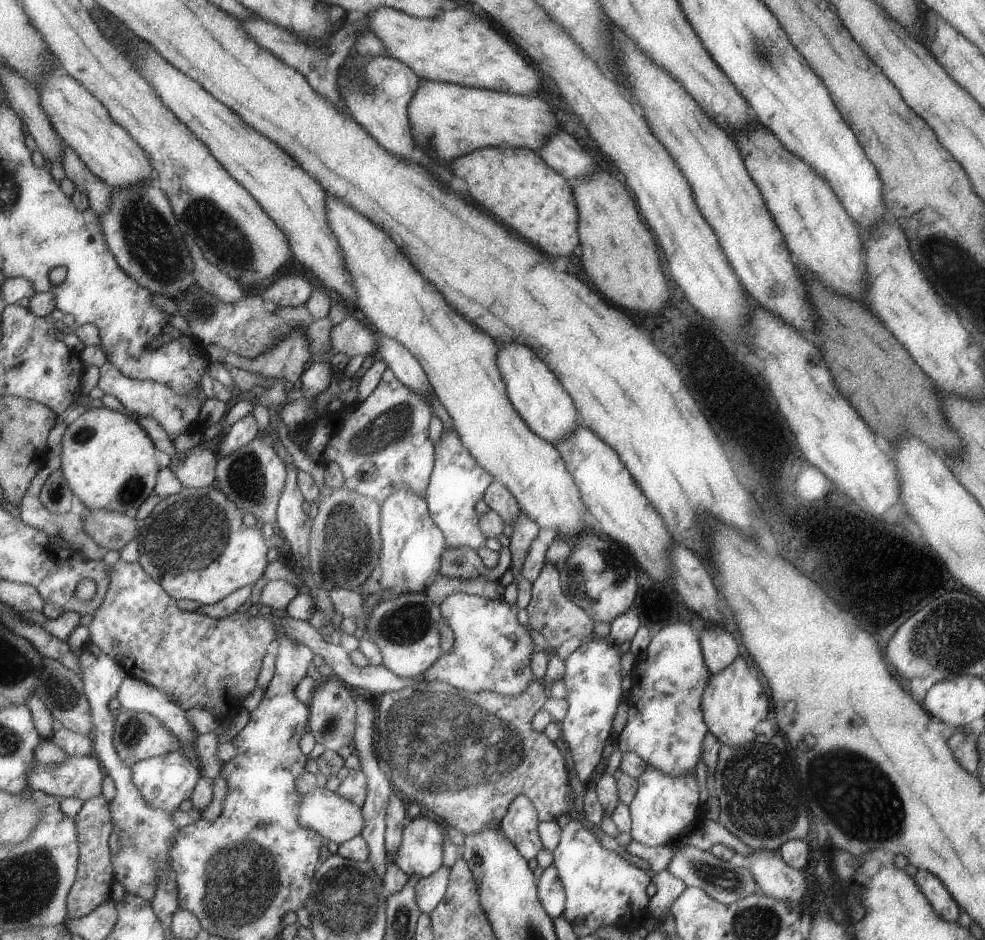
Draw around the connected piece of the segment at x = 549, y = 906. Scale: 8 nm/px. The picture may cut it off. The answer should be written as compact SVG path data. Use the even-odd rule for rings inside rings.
M552 864L543 869L536 888L544 911L551 918L559 916L563 912L566 896L557 869Z

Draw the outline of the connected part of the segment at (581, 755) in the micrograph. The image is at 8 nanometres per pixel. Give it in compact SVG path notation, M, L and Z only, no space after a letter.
M593 637L581 644L562 660L564 662L563 684L566 688L567 710L561 722L560 731L565 746L571 755L576 777L585 784L594 775L601 750L610 735L613 715L620 701L620 680L623 677L619 667L618 647L611 638Z

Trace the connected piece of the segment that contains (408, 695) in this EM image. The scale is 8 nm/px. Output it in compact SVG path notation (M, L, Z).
M531 679L524 691L517 696L497 695L493 691L477 691L467 692L453 685L444 683L443 681L421 681L417 684L413 683L404 689L398 691L389 691L377 698L377 710L379 710L379 726L377 741L377 752L389 764L391 768L391 779L395 784L397 792L401 792L408 804L416 803L421 807L422 812L434 817L437 821L447 826L453 827L458 832L465 835L474 835L481 832L482 829L489 824L498 825L501 818L505 814L508 804L513 800L514 796L523 794L529 799L535 807L539 821L555 821L563 814L567 814L573 805L565 802L565 796L571 795L571 789L568 785L568 774L565 767L564 752L554 744L552 740L547 738L544 731L536 731L532 727L533 715L544 705L546 701L545 692L543 691L547 685L545 682Z

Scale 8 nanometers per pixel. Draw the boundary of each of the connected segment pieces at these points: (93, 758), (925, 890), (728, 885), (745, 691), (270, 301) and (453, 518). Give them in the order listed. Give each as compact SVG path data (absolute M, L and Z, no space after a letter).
M72 755L60 765L44 765L39 763L30 774L30 787L36 791L43 791L46 795L65 800L69 797L81 799L84 803L103 794L103 780L105 780L104 765L96 755Z
M917 870L914 875L914 881L917 883L919 890L925 895L928 903L933 907L935 914L941 916L943 920L955 922L959 912L957 904L945 890L945 886L925 870Z
M691 845L677 846L676 853L669 859L666 870L675 878L682 880L686 887L697 887L724 905L737 902L756 892L757 884L749 869L734 866L729 861L715 858L708 850L704 851Z
M739 655L727 668L710 675L700 698L700 707L707 730L721 745L735 748L741 748L753 742L757 736L755 726L769 712L769 702L761 684Z
M284 272L265 291L263 298L271 308L283 308L284 306L301 306L311 300L315 288L303 274L289 274Z
M443 430L438 442L435 442L435 466L432 468L431 478L425 500L428 511L437 526L444 533L447 548L474 547L479 548L484 544L484 536L477 528L478 514L473 505L482 498L484 490L492 481L491 475L469 454L464 447L460 436L452 430Z

